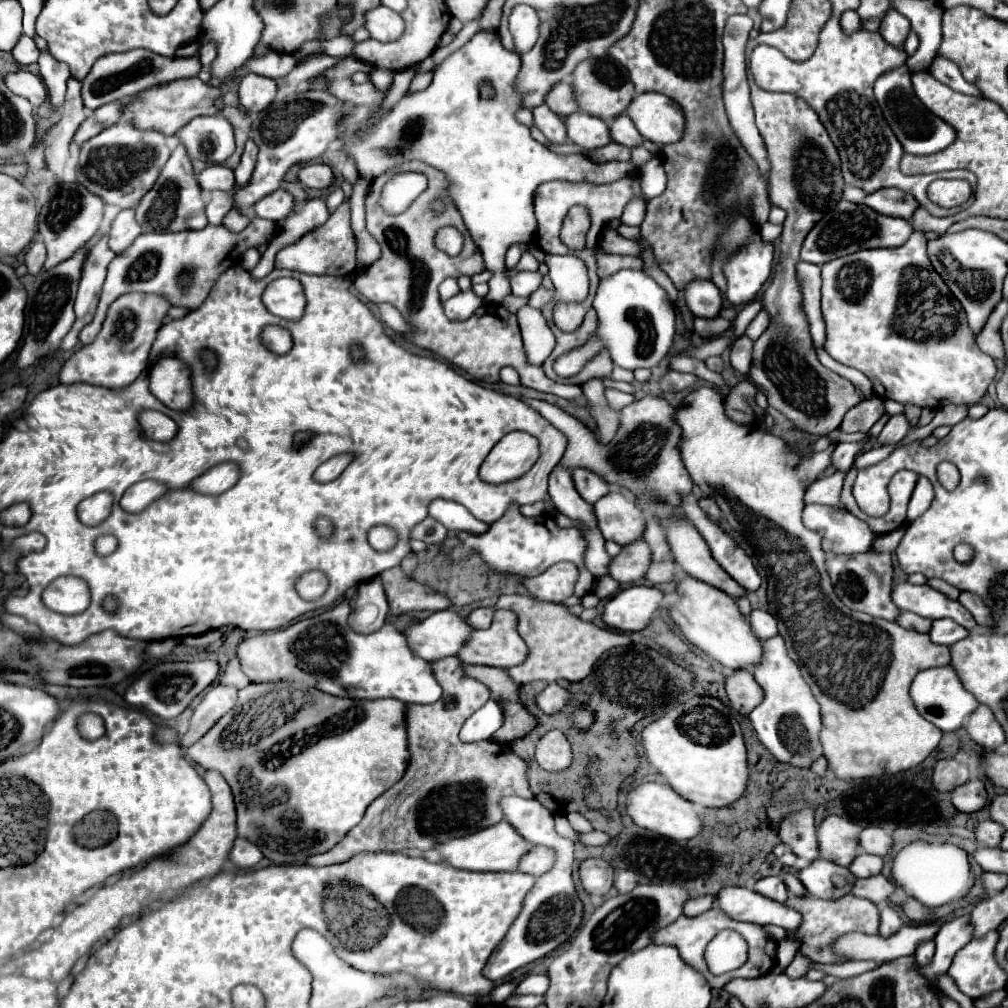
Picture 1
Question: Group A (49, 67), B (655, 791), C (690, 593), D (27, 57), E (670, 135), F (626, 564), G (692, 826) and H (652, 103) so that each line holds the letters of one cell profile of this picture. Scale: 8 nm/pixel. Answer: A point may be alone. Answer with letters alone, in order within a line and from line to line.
A
B G
C
D
E H
F

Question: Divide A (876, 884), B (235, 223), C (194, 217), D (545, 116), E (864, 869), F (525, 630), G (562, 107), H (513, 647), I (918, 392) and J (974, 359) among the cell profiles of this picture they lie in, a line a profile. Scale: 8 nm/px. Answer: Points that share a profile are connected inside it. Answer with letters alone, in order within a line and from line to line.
A
B
C
D
E
F
G
H
I J

